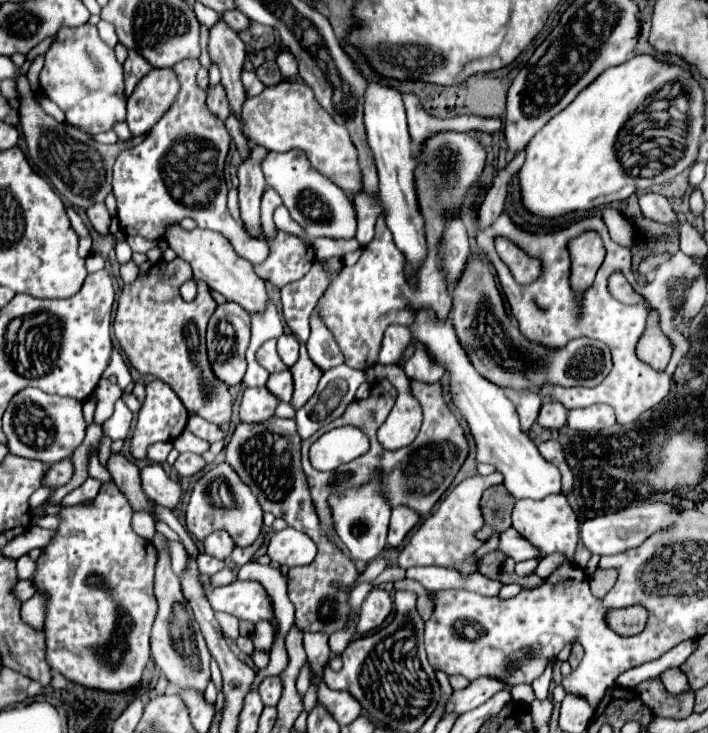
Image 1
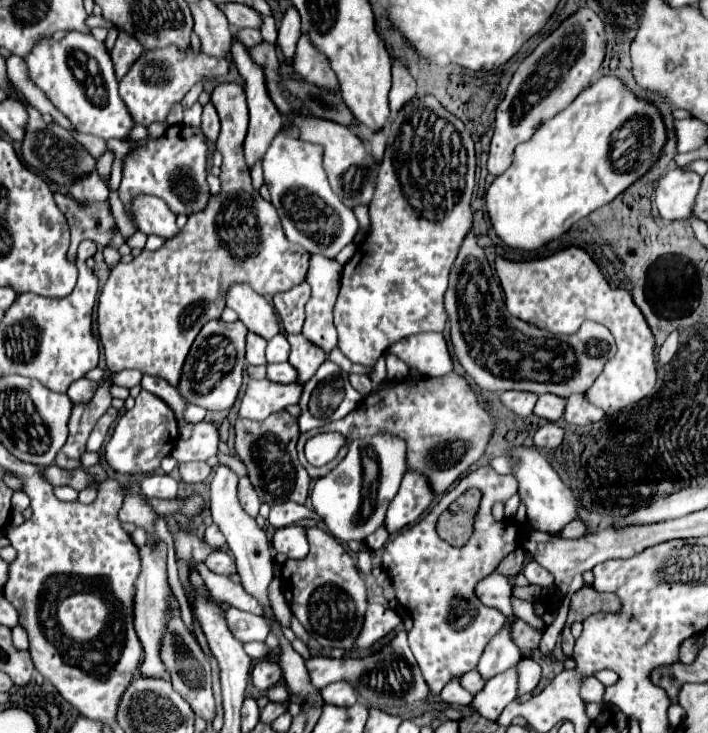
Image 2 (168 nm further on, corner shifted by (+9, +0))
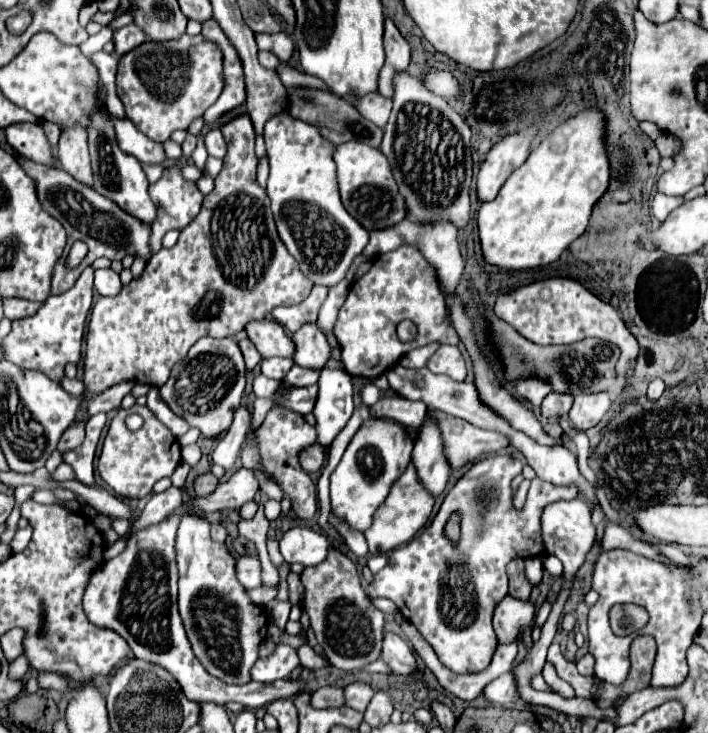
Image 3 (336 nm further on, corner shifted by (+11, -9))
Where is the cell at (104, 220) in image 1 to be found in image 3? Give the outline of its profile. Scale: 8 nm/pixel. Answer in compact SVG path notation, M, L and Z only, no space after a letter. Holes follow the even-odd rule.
M83 126L63 128L59 146L57 146L59 164L63 170L73 174L79 182L93 186L93 172L87 150L87 132Z

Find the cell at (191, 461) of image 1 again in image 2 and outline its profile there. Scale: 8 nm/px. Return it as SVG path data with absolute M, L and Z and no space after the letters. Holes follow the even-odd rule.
M195 461L195 463L179 463L179 475L185 483L201 483L211 475L211 467L207 463Z

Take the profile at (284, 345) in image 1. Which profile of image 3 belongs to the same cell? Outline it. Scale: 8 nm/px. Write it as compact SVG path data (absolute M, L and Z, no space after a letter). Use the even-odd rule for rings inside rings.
M265 358L261 362L261 374L273 380L283 380L293 364L295 362L291 362L289 358Z

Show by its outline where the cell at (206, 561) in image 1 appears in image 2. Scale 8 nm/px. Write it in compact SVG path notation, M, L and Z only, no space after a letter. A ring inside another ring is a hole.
M215 551L207 557L205 565L209 567L209 571L219 573L219 575L231 575L235 573L235 561L231 559L231 555L227 555L225 551Z

